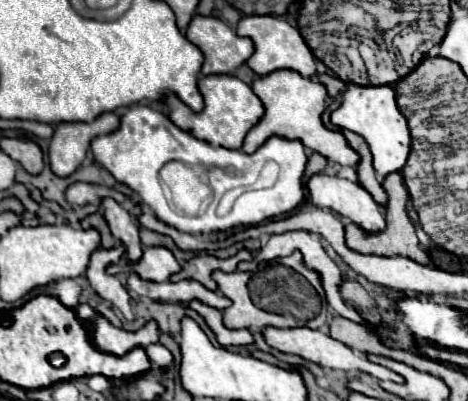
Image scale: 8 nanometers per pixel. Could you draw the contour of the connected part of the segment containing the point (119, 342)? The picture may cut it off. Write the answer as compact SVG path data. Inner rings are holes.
M86 302L76 308L76 314L82 322L86 322L88 330L90 330L92 344L100 352L106 352L106 354L124 356L126 352L130 352L134 348L146 348L150 344L156 344L158 336L160 336L160 330L156 328L156 322L148 322L146 326L142 326L136 332L126 332L122 328L116 328L114 324L110 324L104 316L100 316Z

